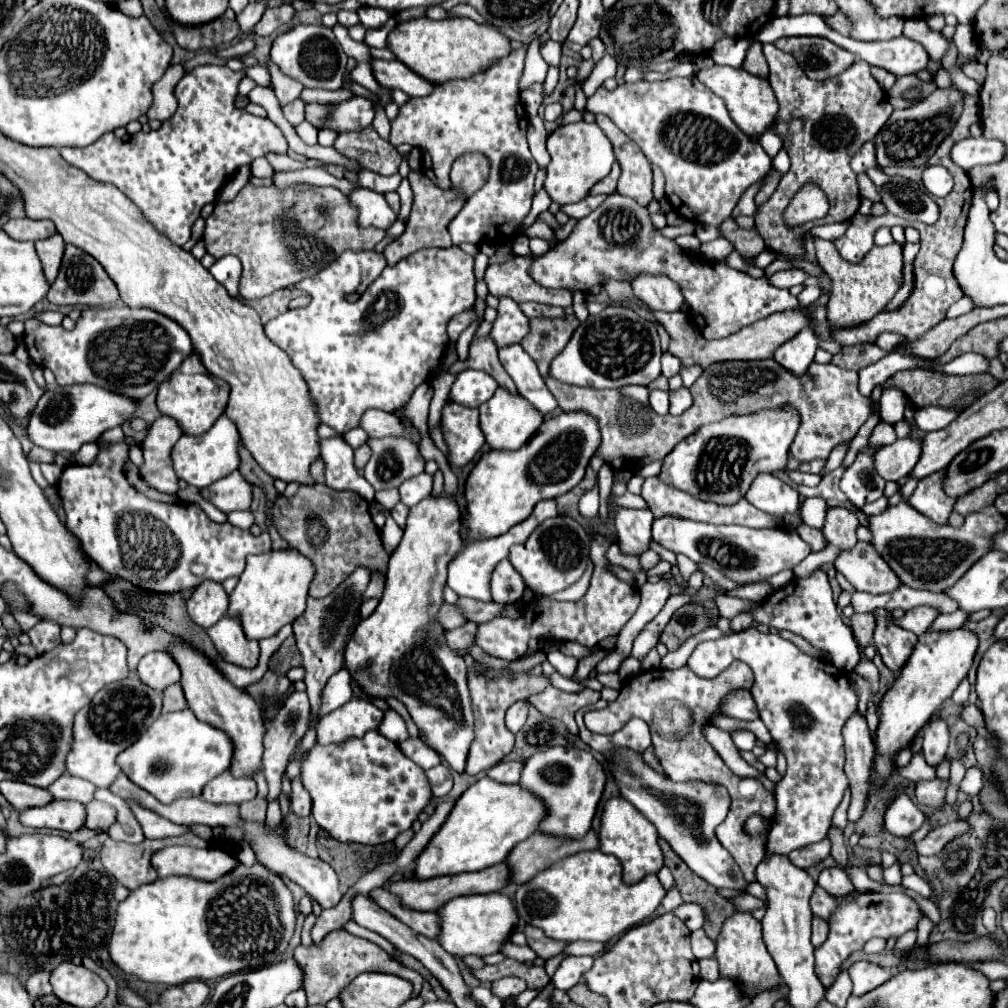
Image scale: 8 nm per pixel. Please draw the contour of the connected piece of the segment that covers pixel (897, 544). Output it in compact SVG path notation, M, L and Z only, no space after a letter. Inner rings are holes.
M896 504L886 508L882 514L868 516L868 530L876 552L880 552L904 584L930 592L944 592L960 580L960 576L990 550L992 536L1004 530L1004 524L1006 518L994 506L966 516L962 528L938 526L916 512L910 504Z

